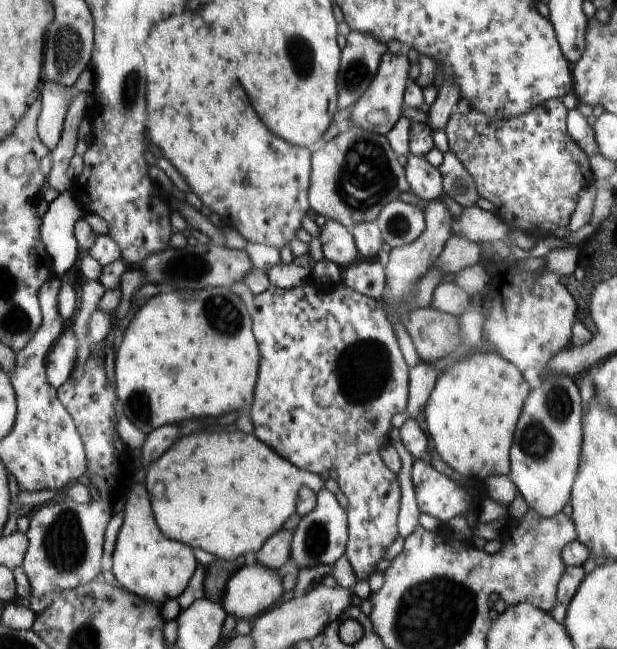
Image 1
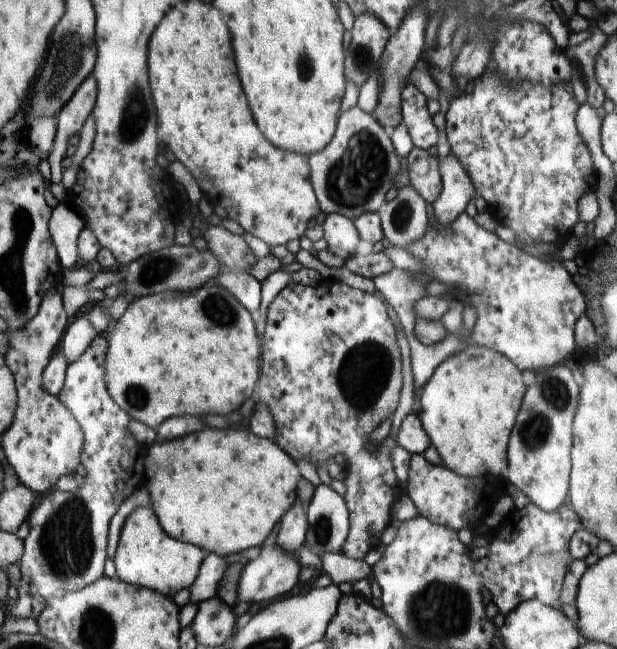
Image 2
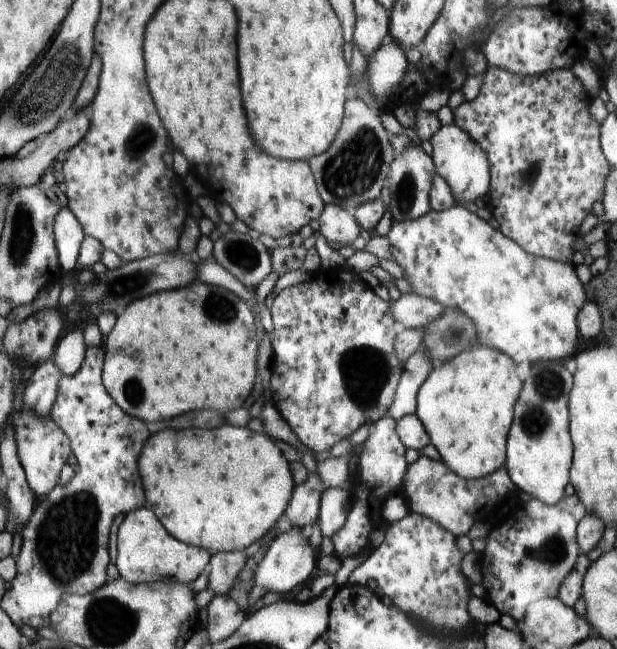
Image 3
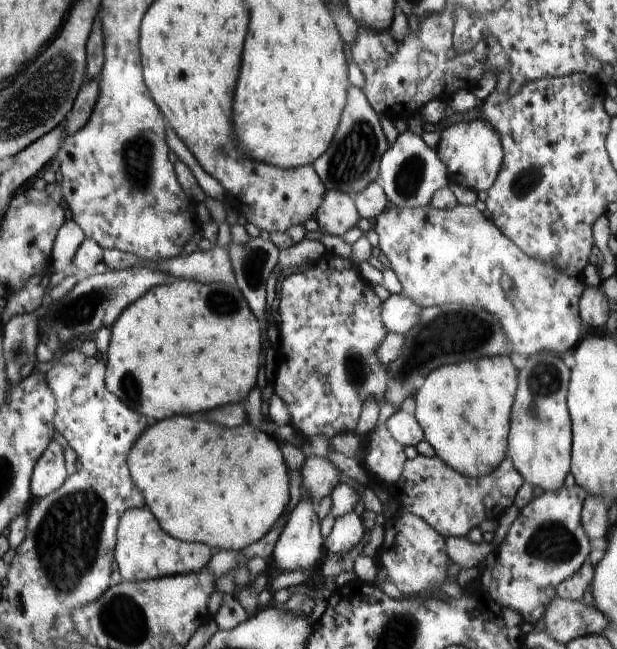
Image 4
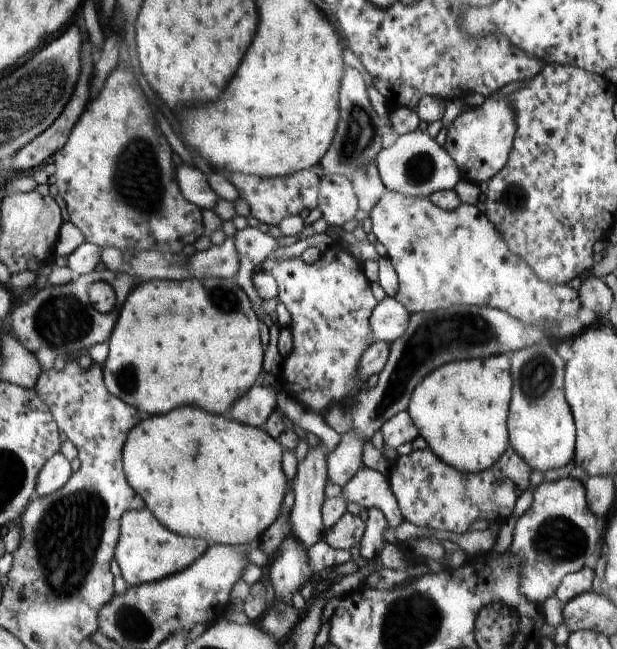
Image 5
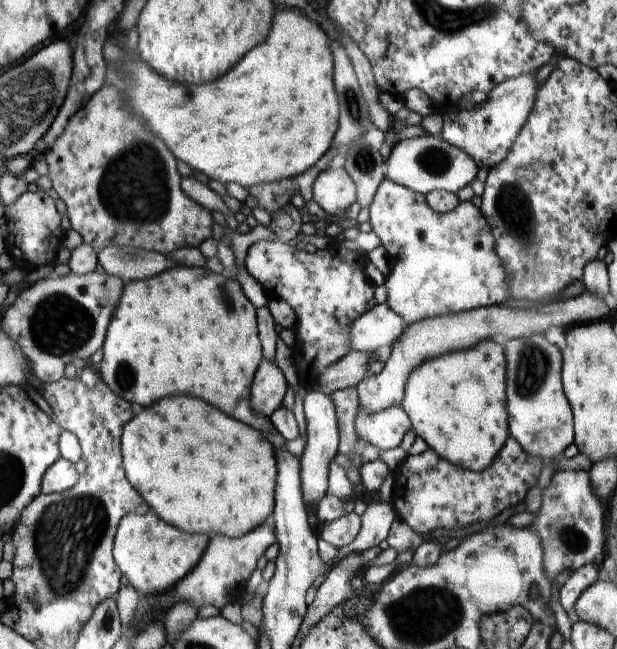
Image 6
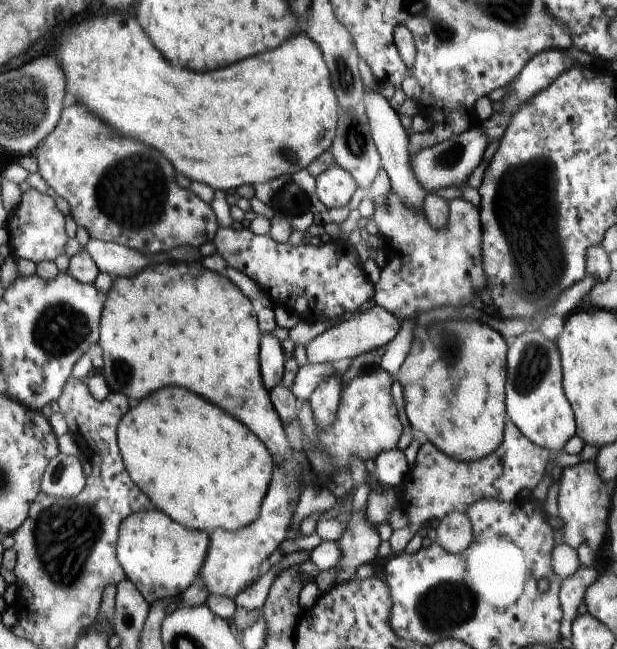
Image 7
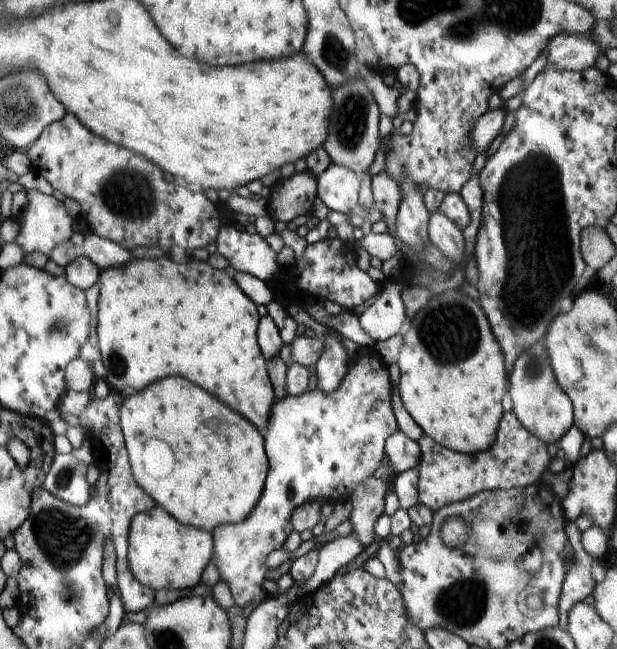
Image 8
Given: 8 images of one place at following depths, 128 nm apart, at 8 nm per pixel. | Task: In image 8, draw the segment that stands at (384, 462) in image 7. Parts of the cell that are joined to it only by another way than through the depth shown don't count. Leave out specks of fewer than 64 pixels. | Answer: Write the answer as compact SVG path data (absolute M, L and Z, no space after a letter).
M394 432L387 440L387 466L390 467L390 479L396 475L416 468L420 464L420 446L416 440L408 438L403 432Z

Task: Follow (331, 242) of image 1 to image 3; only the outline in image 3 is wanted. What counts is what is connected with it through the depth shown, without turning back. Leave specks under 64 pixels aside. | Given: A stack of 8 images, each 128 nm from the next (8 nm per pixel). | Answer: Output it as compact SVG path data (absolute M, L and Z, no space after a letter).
M327 205L319 218L319 231L328 242L352 245L360 234L355 216L336 205Z

